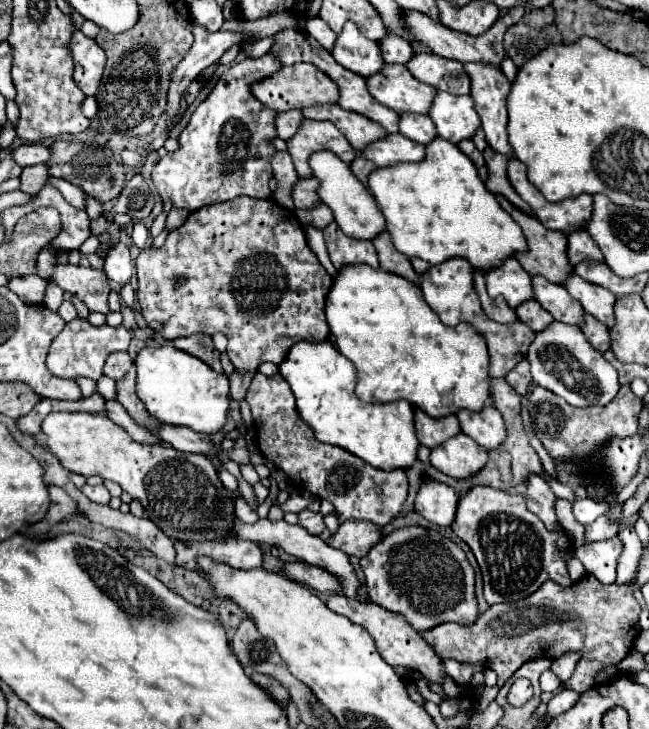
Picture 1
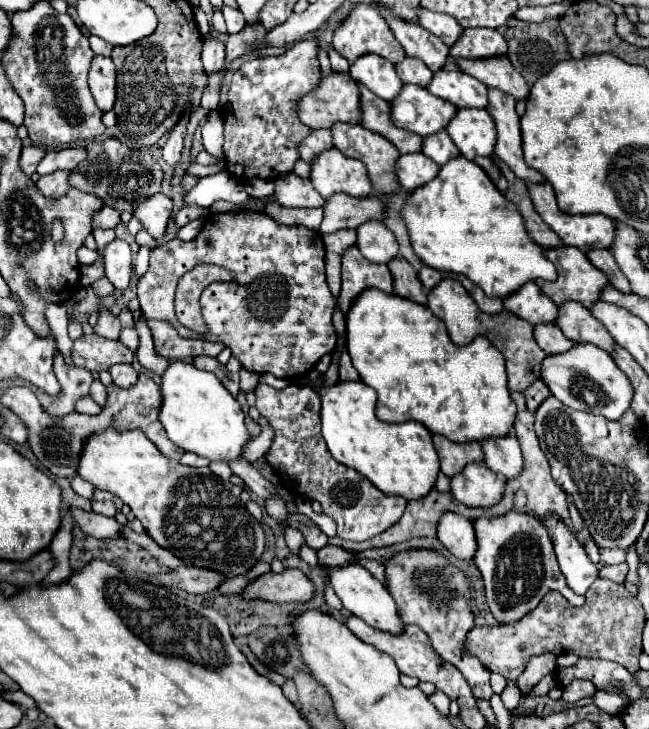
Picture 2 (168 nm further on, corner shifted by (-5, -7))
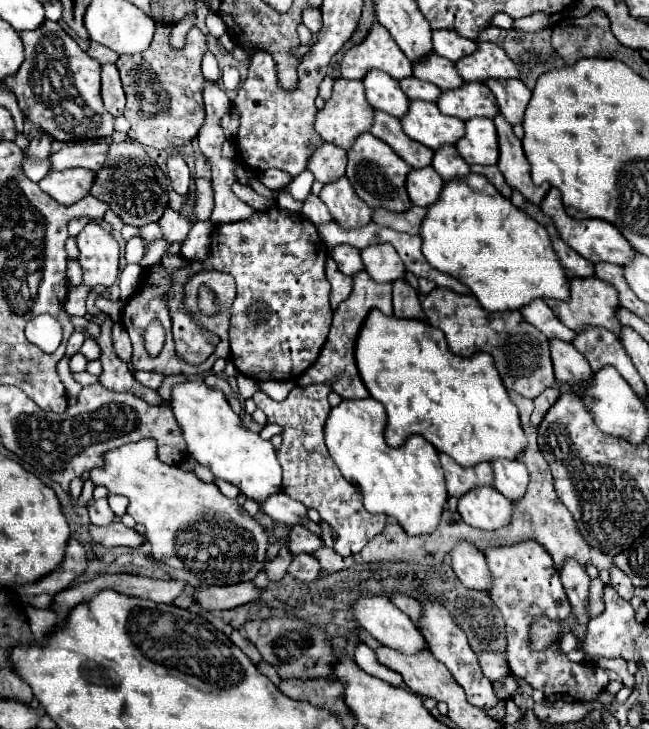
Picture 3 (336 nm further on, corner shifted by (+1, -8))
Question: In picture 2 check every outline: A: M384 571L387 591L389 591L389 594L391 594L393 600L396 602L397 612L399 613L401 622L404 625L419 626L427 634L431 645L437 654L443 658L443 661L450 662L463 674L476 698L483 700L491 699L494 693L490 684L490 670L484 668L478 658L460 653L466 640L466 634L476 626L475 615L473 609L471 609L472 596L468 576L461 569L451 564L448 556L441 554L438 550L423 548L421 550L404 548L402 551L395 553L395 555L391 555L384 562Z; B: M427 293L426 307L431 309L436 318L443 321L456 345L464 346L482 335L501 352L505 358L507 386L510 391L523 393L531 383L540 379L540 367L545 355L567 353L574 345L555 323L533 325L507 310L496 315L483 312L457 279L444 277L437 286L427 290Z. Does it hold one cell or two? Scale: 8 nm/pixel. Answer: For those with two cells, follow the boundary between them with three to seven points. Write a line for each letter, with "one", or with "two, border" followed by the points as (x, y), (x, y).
A: one
B: two, border (534, 325), (534, 340), (546, 354)

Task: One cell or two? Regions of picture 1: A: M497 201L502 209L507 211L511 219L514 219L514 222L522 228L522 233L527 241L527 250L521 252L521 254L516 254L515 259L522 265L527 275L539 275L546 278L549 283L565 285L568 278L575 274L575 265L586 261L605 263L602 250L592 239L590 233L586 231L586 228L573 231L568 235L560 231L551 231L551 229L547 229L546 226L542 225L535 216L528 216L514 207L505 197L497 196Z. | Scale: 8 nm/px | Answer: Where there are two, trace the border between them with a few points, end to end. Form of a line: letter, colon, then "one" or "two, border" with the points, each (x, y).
A: two, border (567, 235), (566, 252), (568, 259), (574, 265)

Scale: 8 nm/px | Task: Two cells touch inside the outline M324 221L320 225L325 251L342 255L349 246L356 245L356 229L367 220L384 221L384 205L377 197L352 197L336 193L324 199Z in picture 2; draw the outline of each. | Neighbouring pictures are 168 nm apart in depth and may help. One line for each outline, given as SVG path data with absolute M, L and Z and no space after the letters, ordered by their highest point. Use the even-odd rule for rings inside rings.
M336 193L324 199L322 206L324 221L320 225L322 235L330 234L342 228L357 229L367 220L384 221L384 205L377 197L352 197L345 193Z
M342 228L327 235L322 235L325 251L342 255L349 246L356 245L356 229Z

